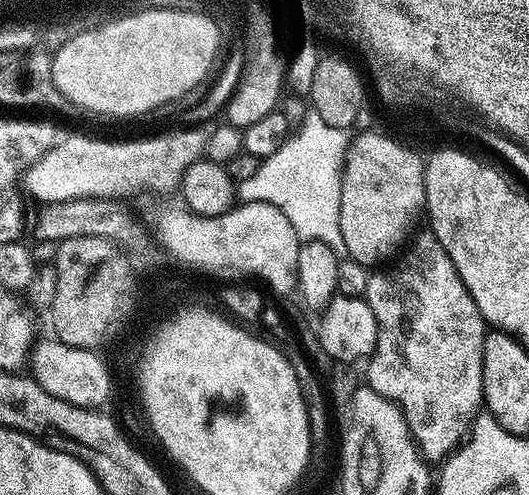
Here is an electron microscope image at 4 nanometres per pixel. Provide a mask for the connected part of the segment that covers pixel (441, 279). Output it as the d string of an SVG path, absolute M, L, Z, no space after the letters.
M432 231L423 232L408 245L409 253L398 264L390 263L374 271L377 273L365 284L363 299L371 306L377 323L377 345L367 361L367 384L401 409L425 459L441 462L468 437L474 418L482 411L483 342L487 325L447 250L443 250Z

